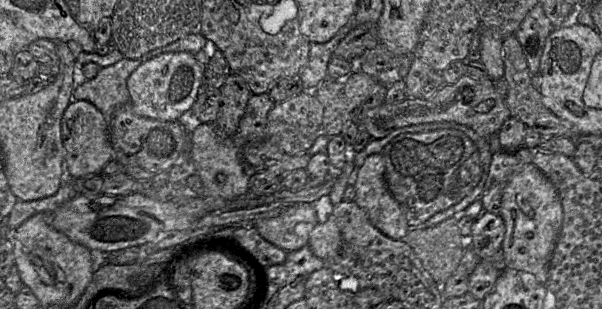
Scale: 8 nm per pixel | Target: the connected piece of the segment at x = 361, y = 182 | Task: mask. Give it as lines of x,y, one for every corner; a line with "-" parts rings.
382,154
368,156
359,168
354,183
354,202
366,212
371,224
385,236
399,240
406,236
410,227
400,205
392,196
385,179
385,161

